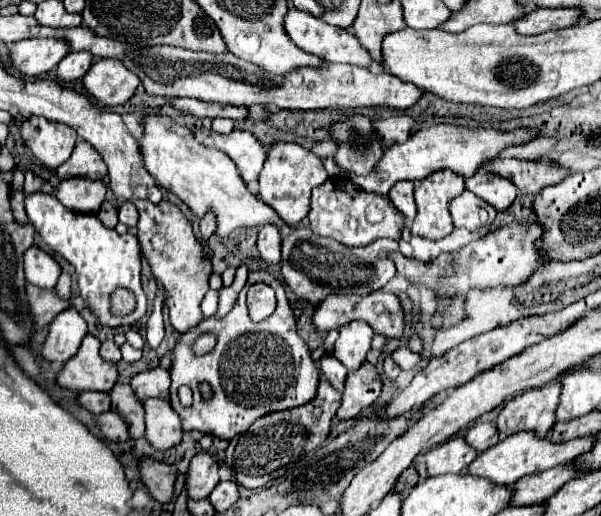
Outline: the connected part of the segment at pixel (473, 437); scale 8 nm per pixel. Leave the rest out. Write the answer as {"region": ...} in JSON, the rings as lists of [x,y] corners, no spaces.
{"region":[[[476,422],[472,428],[468,428],[464,440],[476,452],[484,452],[490,446],[494,446],[500,440],[500,436],[498,436],[494,424],[490,424],[490,422]]]}

